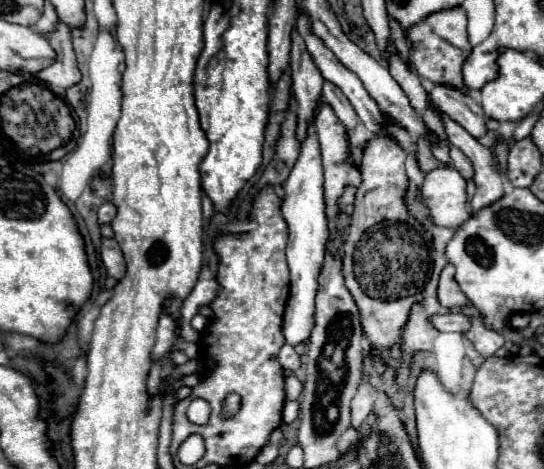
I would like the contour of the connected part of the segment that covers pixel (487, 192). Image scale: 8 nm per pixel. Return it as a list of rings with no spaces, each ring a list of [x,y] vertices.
[[[442,115],[442,119],[444,119],[448,141],[456,145],[472,161],[474,167],[472,179],[476,183],[476,195],[472,199],[472,211],[478,211],[480,207],[486,207],[488,203],[500,199],[500,195],[504,195],[504,189],[502,189],[502,177],[496,167],[496,159],[492,151],[480,145],[472,135],[468,135],[468,131],[464,131],[458,123],[450,121],[446,115]]]

